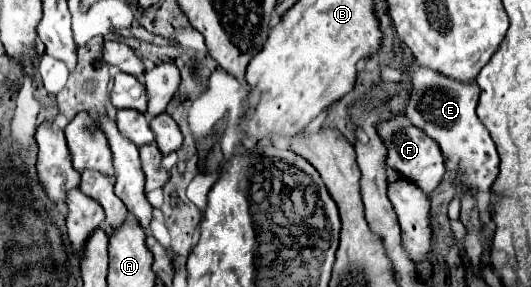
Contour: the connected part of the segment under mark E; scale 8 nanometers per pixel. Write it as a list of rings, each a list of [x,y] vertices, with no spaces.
[[[415,66],[409,70],[409,80],[411,80],[411,92],[409,92],[409,104],[405,110],[407,118],[417,128],[425,130],[425,134],[429,134],[439,142],[447,166],[453,162],[465,186],[483,194],[489,192],[491,184],[498,176],[500,159],[487,128],[479,124],[479,118],[475,114],[477,100],[479,100],[477,84],[453,82],[453,80],[447,80],[445,76],[439,76],[439,72],[433,72],[421,66]]]

